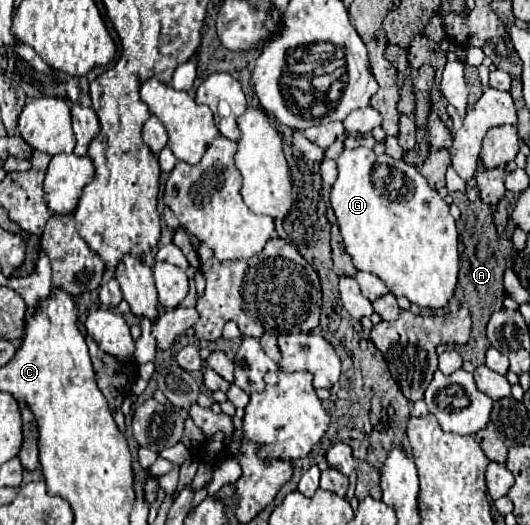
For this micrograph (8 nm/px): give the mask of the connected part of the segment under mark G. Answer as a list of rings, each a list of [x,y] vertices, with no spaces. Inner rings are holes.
[[[358,146],[354,150],[344,150],[338,158],[338,180],[334,182],[332,186],[332,194],[330,194],[330,204],[334,208],[334,214],[338,218],[338,226],[340,226],[340,234],[344,238],[344,246],[346,246],[346,252],[352,256],[352,262],[356,266],[356,270],[362,270],[362,272],[370,272],[370,274],[376,274],[388,288],[394,296],[404,296],[408,298],[412,304],[418,304],[422,308],[444,308],[452,294],[454,294],[454,288],[456,288],[456,280],[458,280],[458,270],[460,270],[460,254],[458,254],[458,232],[456,232],[456,224],[454,224],[454,218],[450,216],[448,212],[448,204],[444,202],[444,198],[432,190],[428,186],[428,180],[410,164],[406,164],[404,160],[394,160],[390,158],[388,154],[382,154],[382,156],[376,156],[370,148],[364,148],[364,146]]]

